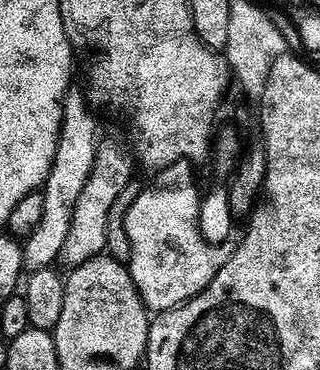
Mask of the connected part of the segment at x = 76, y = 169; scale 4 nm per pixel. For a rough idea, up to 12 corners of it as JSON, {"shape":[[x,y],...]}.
{"shape":[[67,95],[44,217],[22,243],[27,272],[54,267],[99,142],[95,112]]}

